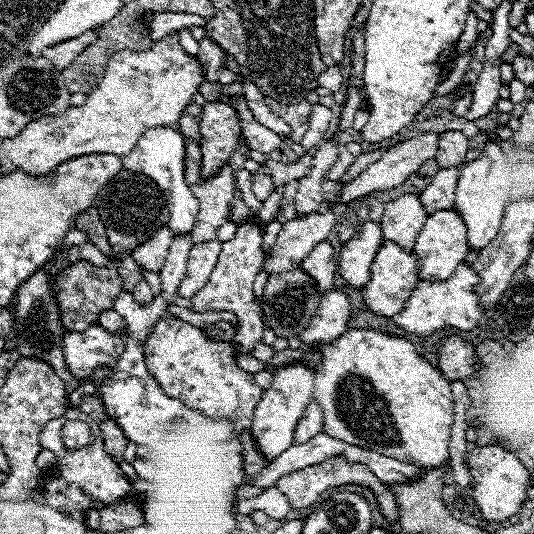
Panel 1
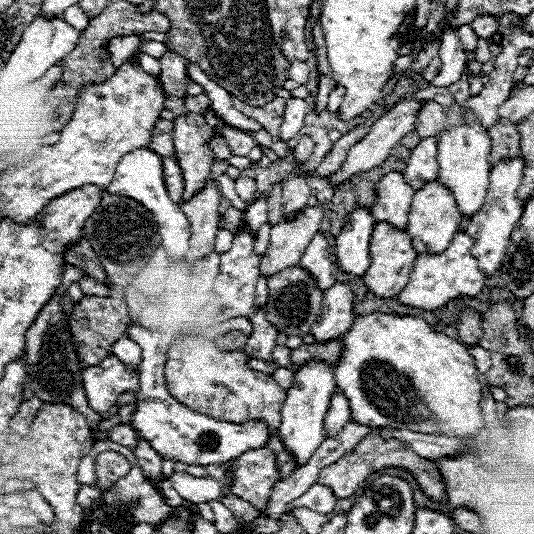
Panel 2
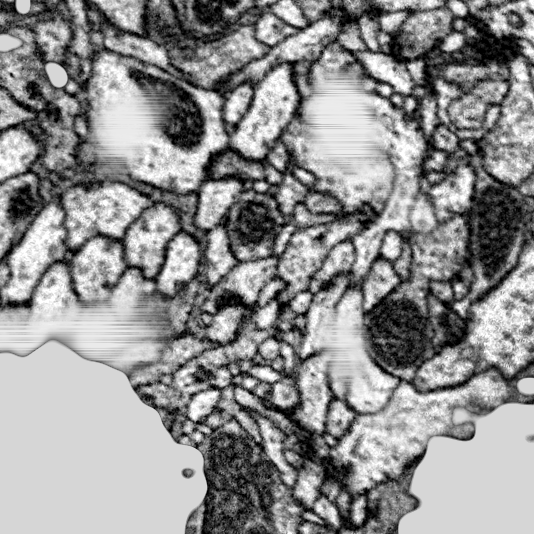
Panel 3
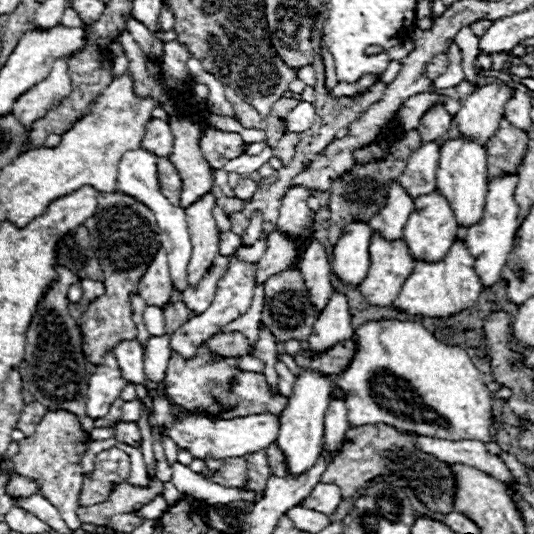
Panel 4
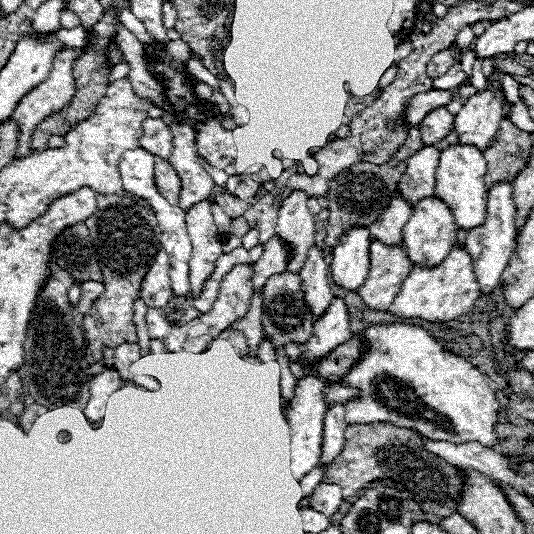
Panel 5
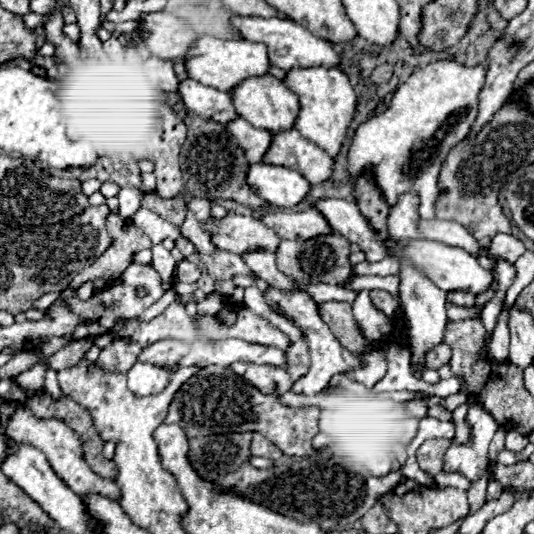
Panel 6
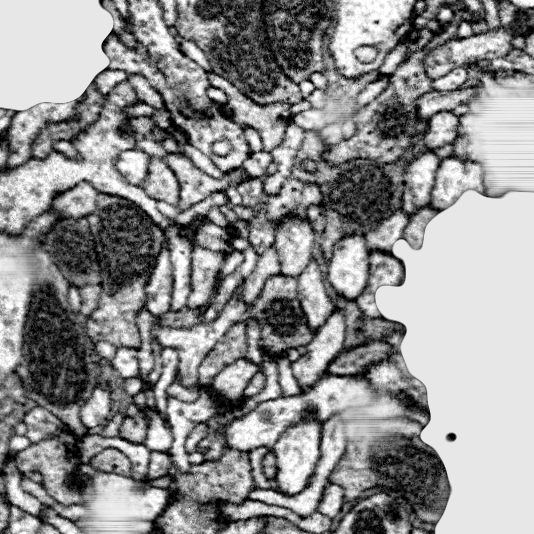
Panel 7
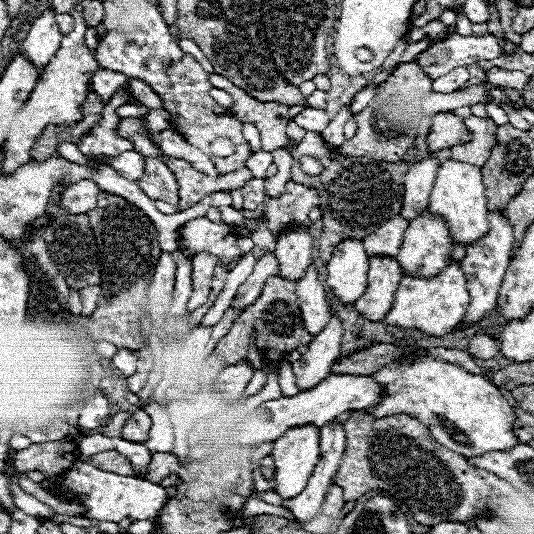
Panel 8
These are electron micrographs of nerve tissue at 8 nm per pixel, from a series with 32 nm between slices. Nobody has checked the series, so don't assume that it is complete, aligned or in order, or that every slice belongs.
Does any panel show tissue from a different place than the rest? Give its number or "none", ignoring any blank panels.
none

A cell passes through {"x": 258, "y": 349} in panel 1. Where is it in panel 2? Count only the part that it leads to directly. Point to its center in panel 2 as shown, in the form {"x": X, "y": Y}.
{"x": 282, "y": 355}

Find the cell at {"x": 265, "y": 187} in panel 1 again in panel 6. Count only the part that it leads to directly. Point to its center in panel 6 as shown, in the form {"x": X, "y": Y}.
{"x": 188, "y": 270}

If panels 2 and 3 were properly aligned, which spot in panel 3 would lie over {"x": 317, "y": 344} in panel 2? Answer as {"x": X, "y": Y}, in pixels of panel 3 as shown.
{"x": 237, "y": 180}

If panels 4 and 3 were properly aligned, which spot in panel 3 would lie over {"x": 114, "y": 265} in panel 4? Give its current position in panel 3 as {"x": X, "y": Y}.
{"x": 415, "y": 307}

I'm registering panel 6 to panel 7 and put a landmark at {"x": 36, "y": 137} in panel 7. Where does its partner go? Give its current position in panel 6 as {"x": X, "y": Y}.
{"x": 98, "y": 471}

